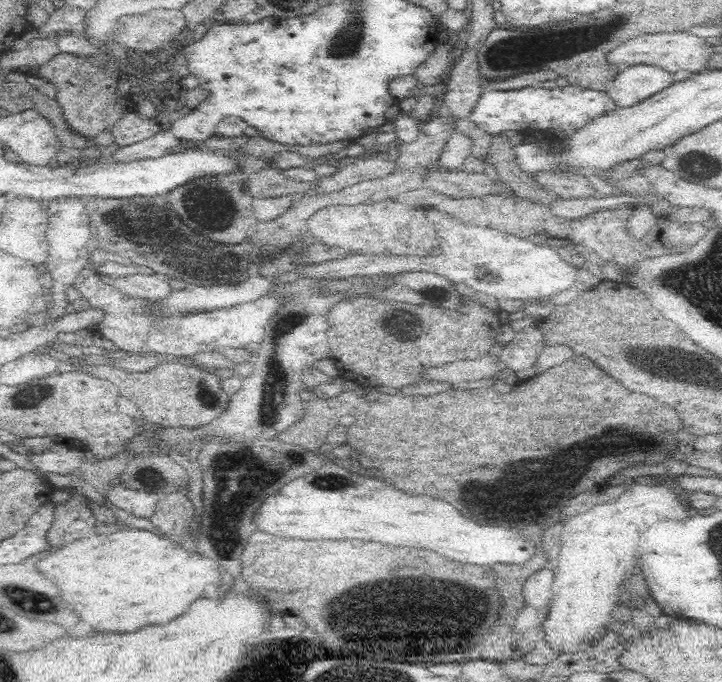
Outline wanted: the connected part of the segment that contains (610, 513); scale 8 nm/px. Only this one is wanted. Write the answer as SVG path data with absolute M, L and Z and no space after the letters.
M674 476L657 480L638 477L633 481L627 481L624 487L626 490L622 492L622 496L608 500L605 504L598 504L574 516L568 524L564 524L560 556L558 556L558 572L552 584L554 598L550 604L550 614L543 624L545 637L553 650L578 653L578 650L584 648L578 644L599 638L602 628L606 628L606 624L612 620L610 618L612 614L606 612L613 612L612 608L616 606L618 584L624 572L632 570L632 566L638 563L636 552L641 535L658 520L684 519L691 513L690 506L686 503L687 495L678 487Z

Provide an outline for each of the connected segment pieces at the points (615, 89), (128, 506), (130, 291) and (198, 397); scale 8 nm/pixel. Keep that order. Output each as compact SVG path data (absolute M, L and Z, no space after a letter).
M650 64L623 66L606 93L618 107L628 108L674 84L672 75L673 73Z
M124 483L113 484L105 495L114 506L142 518L150 518L160 498L155 493L127 488Z
M146 270L131 276L104 280L112 285L112 288L130 298L140 298L147 301L166 298L173 290L165 279Z
M166 363L147 372L127 372L120 367L110 365L82 365L79 370L91 372L111 380L128 400L139 408L143 418L160 427L197 428L212 422L224 412L230 402L230 395L222 389L222 380L208 368Z

